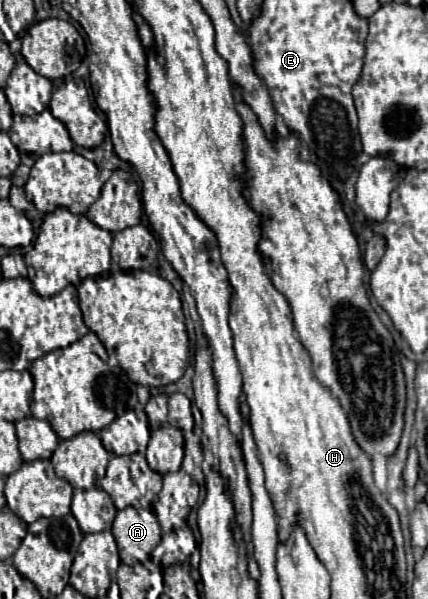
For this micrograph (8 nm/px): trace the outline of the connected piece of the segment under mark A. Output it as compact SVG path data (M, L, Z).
M124 508L116 514L114 518L114 524L112 524L112 534L114 534L114 540L118 544L118 552L120 552L120 560L128 566L136 564L136 562L144 562L150 558L152 550L160 544L160 526L158 526L158 520L151 509L136 509L136 508Z

